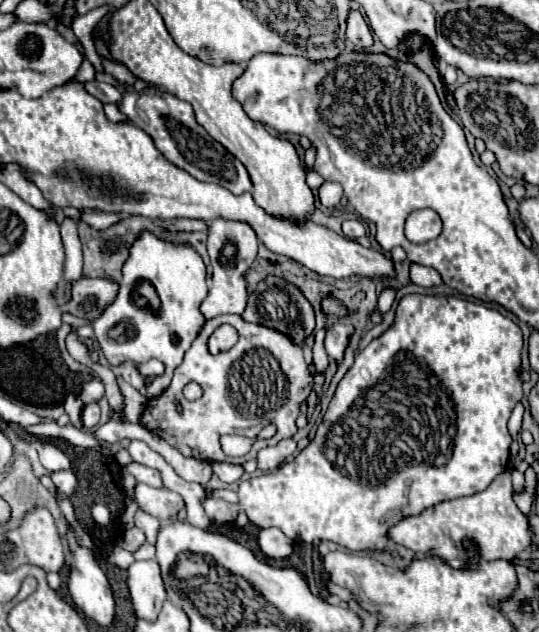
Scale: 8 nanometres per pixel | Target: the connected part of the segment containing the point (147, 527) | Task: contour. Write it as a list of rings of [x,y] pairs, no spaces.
[[[136,512],[136,526],[144,532],[146,536],[146,542],[148,544],[156,544],[156,534],[160,530],[160,522],[156,518],[152,518],[150,514],[144,514],[144,512]]]

